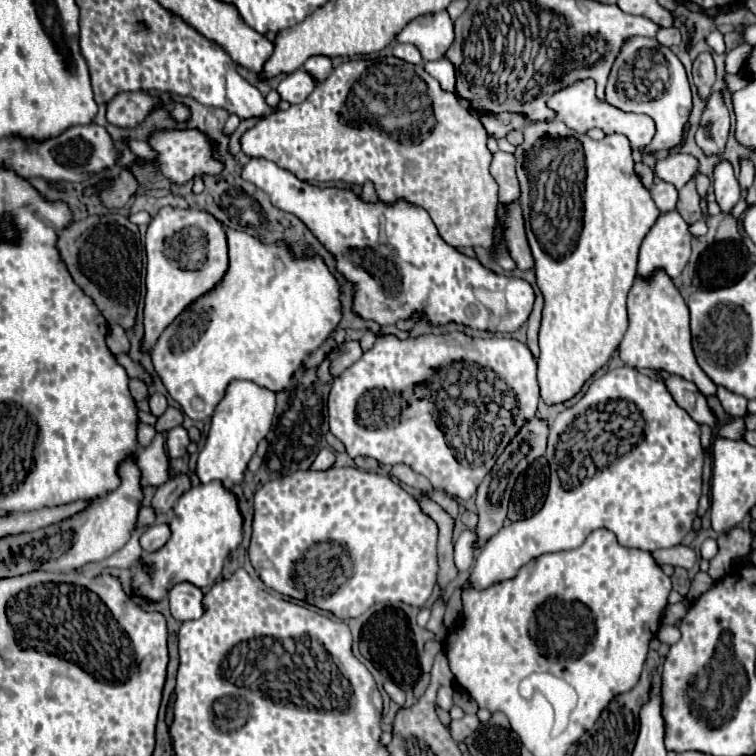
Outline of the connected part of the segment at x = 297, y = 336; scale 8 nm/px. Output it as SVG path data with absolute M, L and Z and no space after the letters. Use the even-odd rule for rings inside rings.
M222 225L228 237L228 271L222 281L188 305L160 335L152 347L154 369L160 375L170 397L178 401L184 413L194 419L212 417L216 405L222 401L226 387L234 379L248 379L274 393L282 391L300 363L316 351L324 339L338 327L342 319L340 283L328 271L320 255L292 257L286 241L262 243L244 231L234 231Z

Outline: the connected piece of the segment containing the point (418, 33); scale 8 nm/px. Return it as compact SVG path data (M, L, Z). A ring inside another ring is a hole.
M448 11L422 15L404 27L396 41L416 45L424 61L438 61L454 41L454 23Z

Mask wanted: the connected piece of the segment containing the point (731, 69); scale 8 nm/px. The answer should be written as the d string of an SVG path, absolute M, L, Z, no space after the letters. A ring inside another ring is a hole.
M736 47L734 51L730 51L726 55L726 71L732 75L738 73L742 69L744 61L750 57L750 53L752 53L752 47Z

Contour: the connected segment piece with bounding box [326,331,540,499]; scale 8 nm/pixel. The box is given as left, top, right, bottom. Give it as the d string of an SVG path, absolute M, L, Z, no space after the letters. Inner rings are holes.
M460 331L442 333L442 335L420 335L412 339L396 339L396 335L380 335L372 349L368 349L354 365L350 365L340 377L334 379L332 391L327 399L327 415L329 429L346 445L350 457L366 455L374 457L380 463L396 465L404 463L412 467L416 473L424 475L434 489L444 489L456 499L470 499L486 473L494 467L498 455L510 443L510 439L518 433L518 429L536 415L538 409L538 383L536 383L536 359L530 353L528 345L520 343L512 337L490 337L490 339L474 339ZM456 361L476 363L478 367L492 369L516 395L516 405L508 409L508 417L500 413L500 427L498 427L498 441L496 453L488 453L488 465L484 467L466 467L462 465L452 445L446 441L444 429L438 425L436 415L436 401L430 395L426 381L438 375L444 367L450 367ZM372 389L390 389L390 393L398 393L402 399L402 413L400 419L382 427L382 429L368 429L362 425L356 405Z

